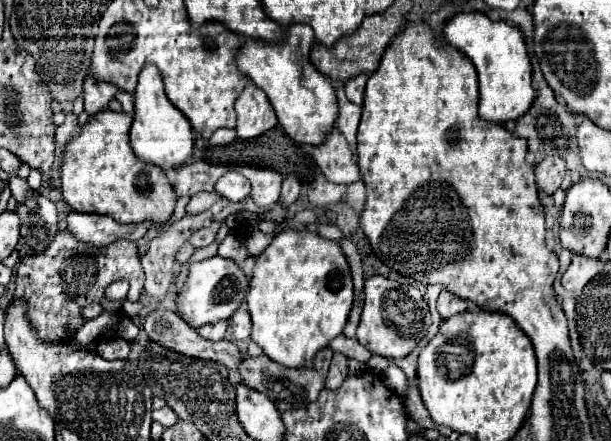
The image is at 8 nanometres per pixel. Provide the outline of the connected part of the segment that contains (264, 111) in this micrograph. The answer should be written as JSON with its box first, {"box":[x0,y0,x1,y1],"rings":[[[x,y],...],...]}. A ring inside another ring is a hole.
{"box":[236,83,278,139],"rings":[[[248,83],[248,87],[244,87],[240,97],[236,99],[236,117],[236,133],[242,139],[258,137],[278,123],[266,93],[254,83]]]}

